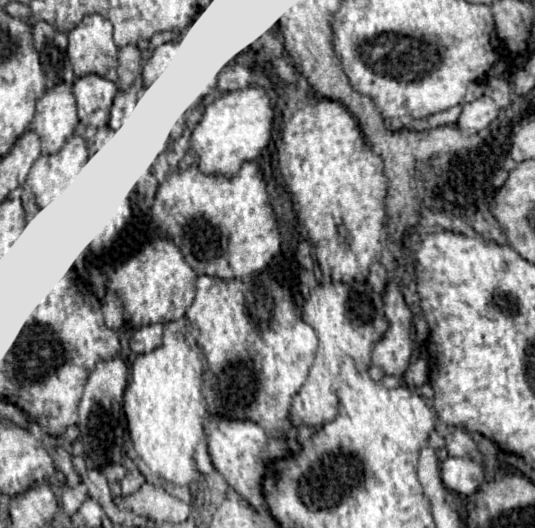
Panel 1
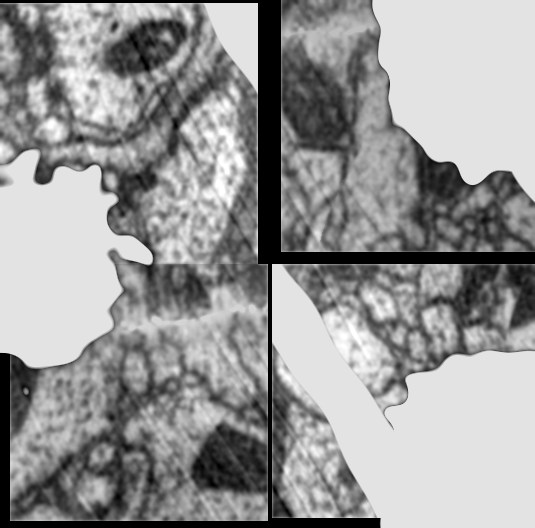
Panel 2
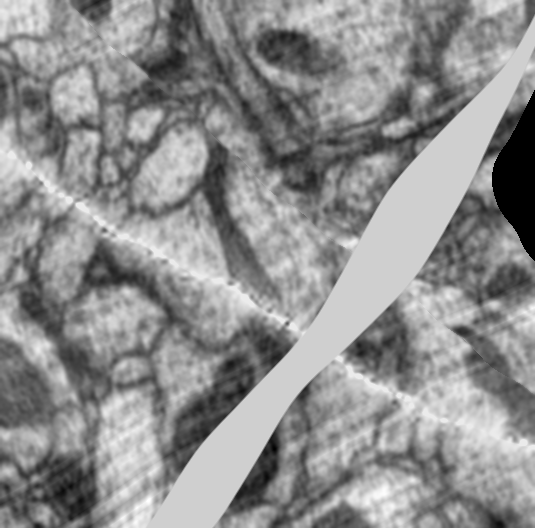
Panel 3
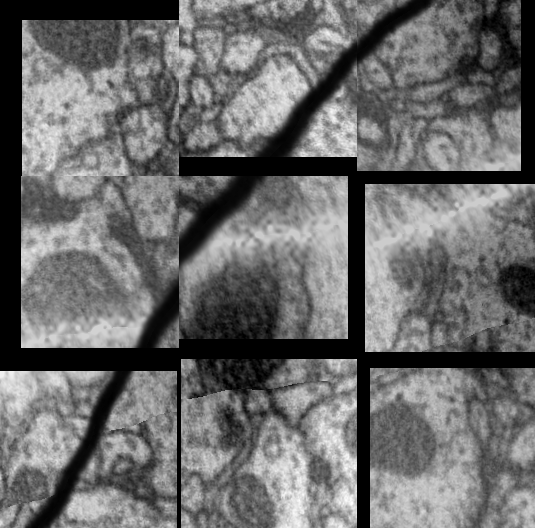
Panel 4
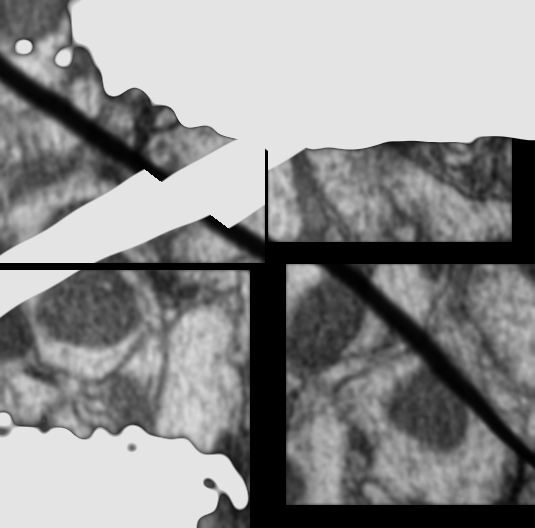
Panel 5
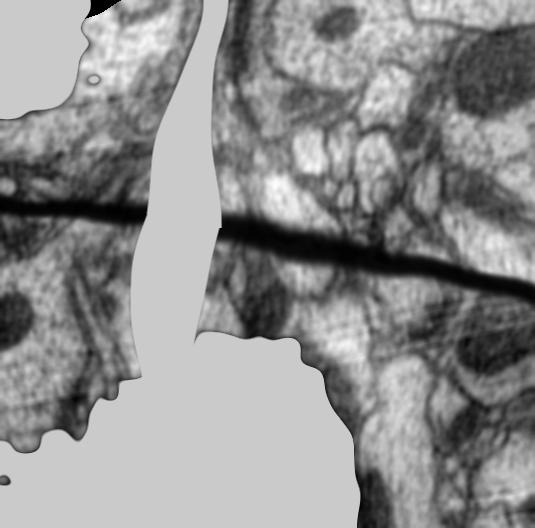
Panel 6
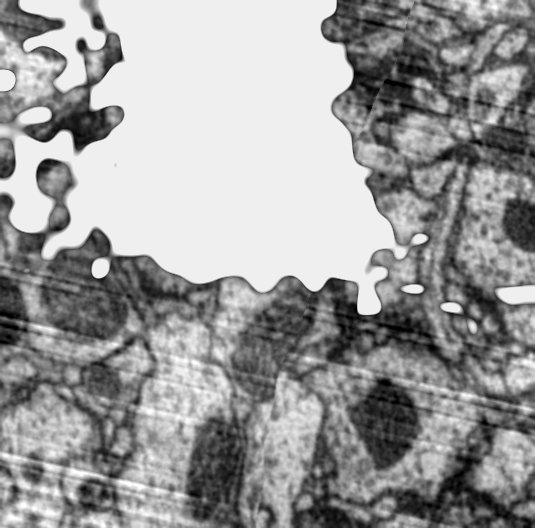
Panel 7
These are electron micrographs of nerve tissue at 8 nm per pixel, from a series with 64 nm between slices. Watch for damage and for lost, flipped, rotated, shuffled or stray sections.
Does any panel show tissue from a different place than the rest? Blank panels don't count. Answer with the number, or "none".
none

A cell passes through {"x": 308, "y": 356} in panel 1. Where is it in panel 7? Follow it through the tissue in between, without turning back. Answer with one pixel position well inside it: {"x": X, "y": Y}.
{"x": 269, "y": 329}

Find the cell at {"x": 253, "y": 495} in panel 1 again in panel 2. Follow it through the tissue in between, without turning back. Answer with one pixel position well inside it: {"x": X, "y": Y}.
{"x": 319, "y": 171}

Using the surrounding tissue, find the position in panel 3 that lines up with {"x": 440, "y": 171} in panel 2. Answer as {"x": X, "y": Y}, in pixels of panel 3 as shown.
{"x": 79, "y": 483}

